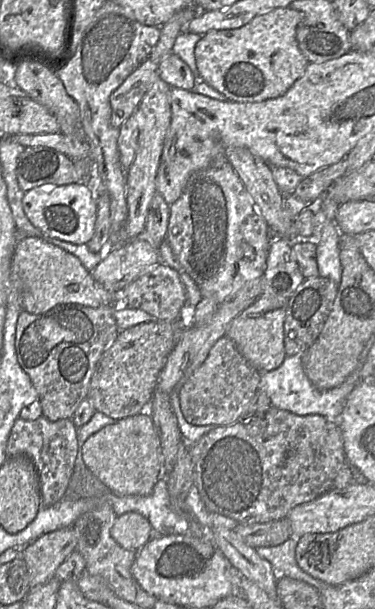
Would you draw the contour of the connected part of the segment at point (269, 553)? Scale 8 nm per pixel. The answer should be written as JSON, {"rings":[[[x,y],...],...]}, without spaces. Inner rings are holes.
{"rings":[[[291,537],[283,544],[272,547],[258,547],[255,550],[259,556],[269,561],[282,577],[304,581],[313,585],[319,591],[324,588],[334,587],[335,585],[329,585],[313,578],[298,566],[295,558],[298,538],[300,537]]]}

